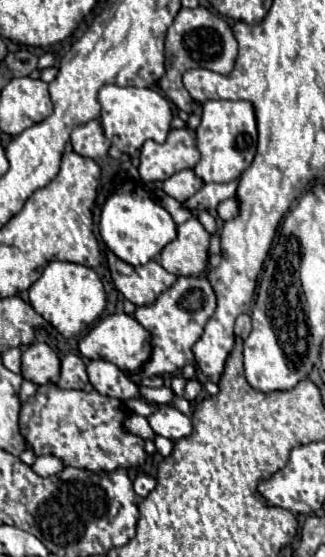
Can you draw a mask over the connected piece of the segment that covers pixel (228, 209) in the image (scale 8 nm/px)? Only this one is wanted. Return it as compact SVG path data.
M233 197L233 199L227 199L227 201L219 203L217 211L219 211L219 217L221 217L223 221L229 221L229 219L235 219L235 217L239 215L239 201L237 201L235 197Z

